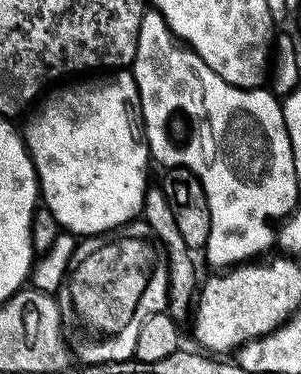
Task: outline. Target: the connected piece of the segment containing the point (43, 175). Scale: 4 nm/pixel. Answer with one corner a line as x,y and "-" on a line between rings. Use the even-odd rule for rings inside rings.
118,69
107,75
110,75
107,79
78,83
75,87
66,87
56,92
35,113
26,131
24,127
26,148
30,150
38,174
41,202
44,207
46,203
47,209
54,214
55,221
62,226
59,228
75,237
105,236
125,228
122,226
134,218
137,220
142,214
148,186
146,170
152,167
133,70

